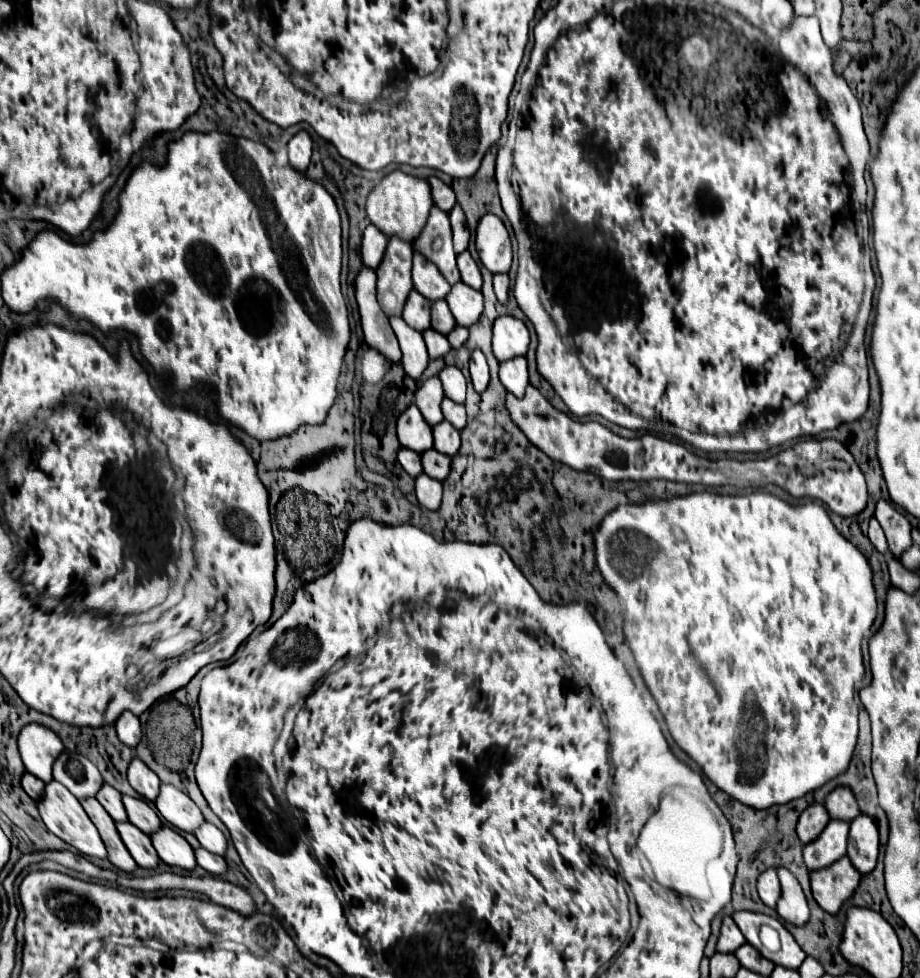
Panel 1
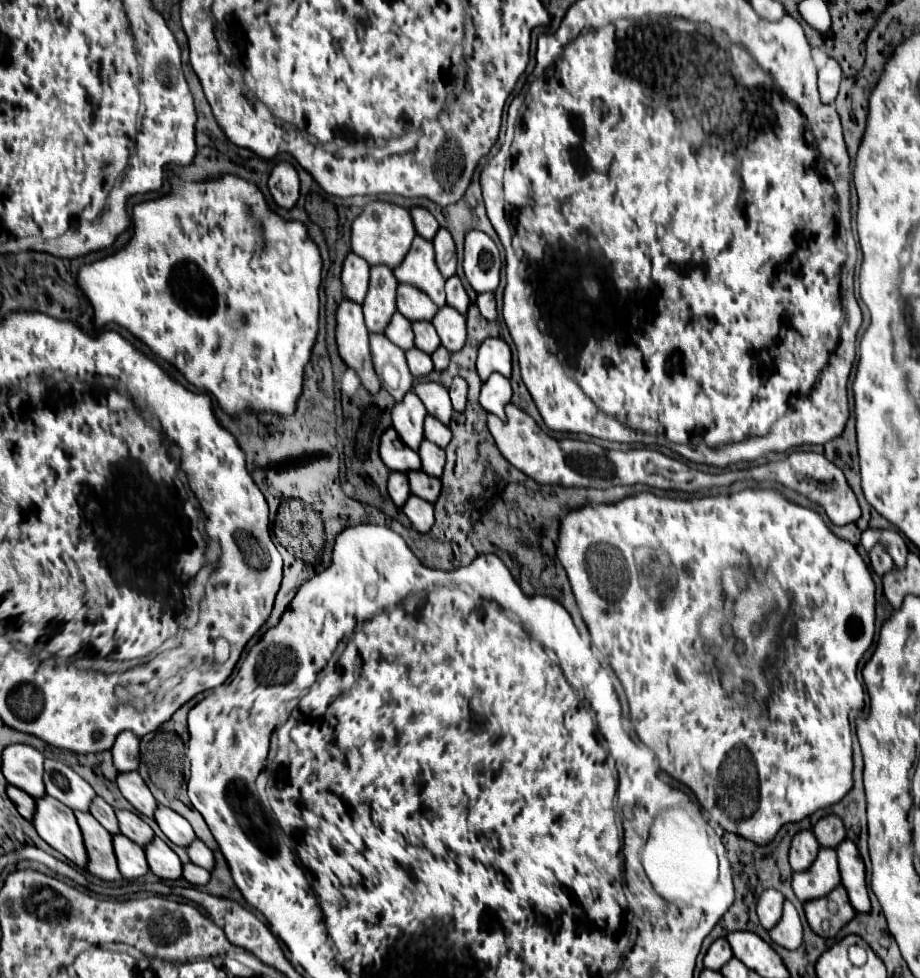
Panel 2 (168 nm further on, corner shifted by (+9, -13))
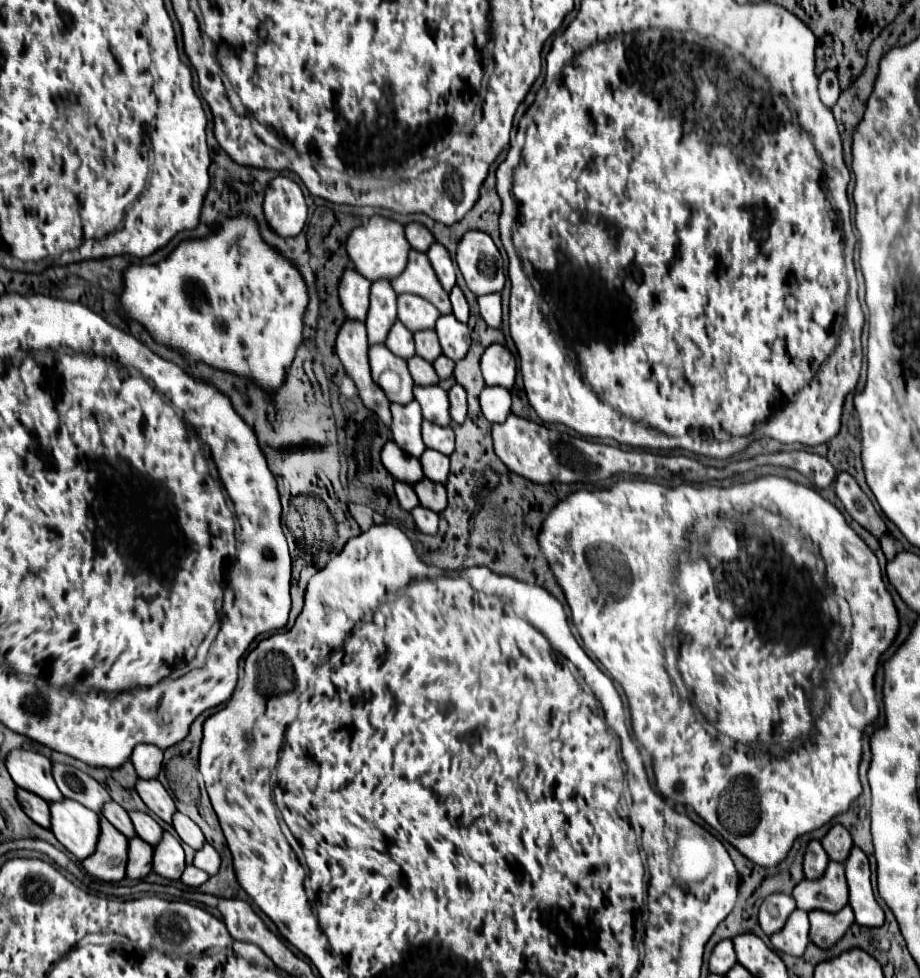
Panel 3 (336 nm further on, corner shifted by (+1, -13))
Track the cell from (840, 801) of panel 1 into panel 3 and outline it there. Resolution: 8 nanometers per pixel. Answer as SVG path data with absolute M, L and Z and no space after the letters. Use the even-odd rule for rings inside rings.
M834 825L826 837L822 839L822 847L824 851L828 853L830 861L836 861L836 863L844 863L848 859L848 853L852 849L852 837L850 833L846 831L846 827L842 825Z

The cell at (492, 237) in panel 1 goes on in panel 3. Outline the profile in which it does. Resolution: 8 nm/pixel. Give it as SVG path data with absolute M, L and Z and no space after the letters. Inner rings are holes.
M468 231L456 247L456 263L468 289L474 295L488 295L502 291L504 267L502 255L494 241L480 231Z

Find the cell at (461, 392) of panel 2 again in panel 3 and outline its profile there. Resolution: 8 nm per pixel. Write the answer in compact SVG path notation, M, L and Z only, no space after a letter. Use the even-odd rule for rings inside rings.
M454 385L448 391L448 399L450 399L450 413L452 413L452 421L462 425L466 419L466 391L460 385Z

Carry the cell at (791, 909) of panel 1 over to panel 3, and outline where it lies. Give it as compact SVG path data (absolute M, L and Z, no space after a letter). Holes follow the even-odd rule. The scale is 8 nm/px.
M796 909L782 931L774 933L770 937L772 945L776 951L782 951L782 953L788 953L792 957L802 957L804 955L804 949L808 945L808 931L810 931L810 923L808 923L808 913L802 911L802 909Z

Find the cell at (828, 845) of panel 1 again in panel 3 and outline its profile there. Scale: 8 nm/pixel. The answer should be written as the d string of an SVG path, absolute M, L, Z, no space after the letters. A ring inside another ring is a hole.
M830 861L826 873L820 879L816 881L804 879L794 887L792 897L796 899L798 909L804 911L812 911L812 909L822 909L828 913L840 911L848 903L844 865Z

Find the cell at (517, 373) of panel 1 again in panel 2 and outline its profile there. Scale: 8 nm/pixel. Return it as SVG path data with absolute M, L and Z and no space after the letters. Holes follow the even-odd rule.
M492 373L492 377L482 385L480 405L484 405L484 409L488 413L496 413L500 417L506 417L504 407L510 403L510 399L512 399L510 381L500 373Z

